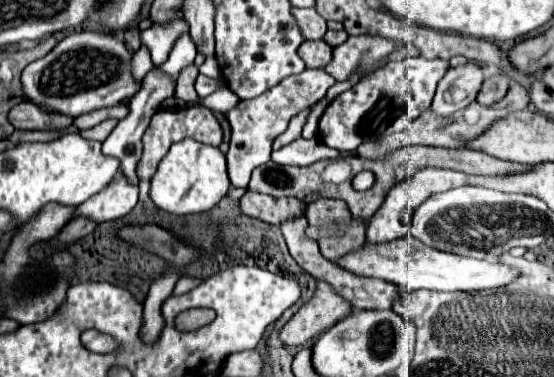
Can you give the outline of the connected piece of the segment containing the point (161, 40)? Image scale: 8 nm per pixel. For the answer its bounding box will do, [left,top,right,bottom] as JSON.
[141,20,187,66]

